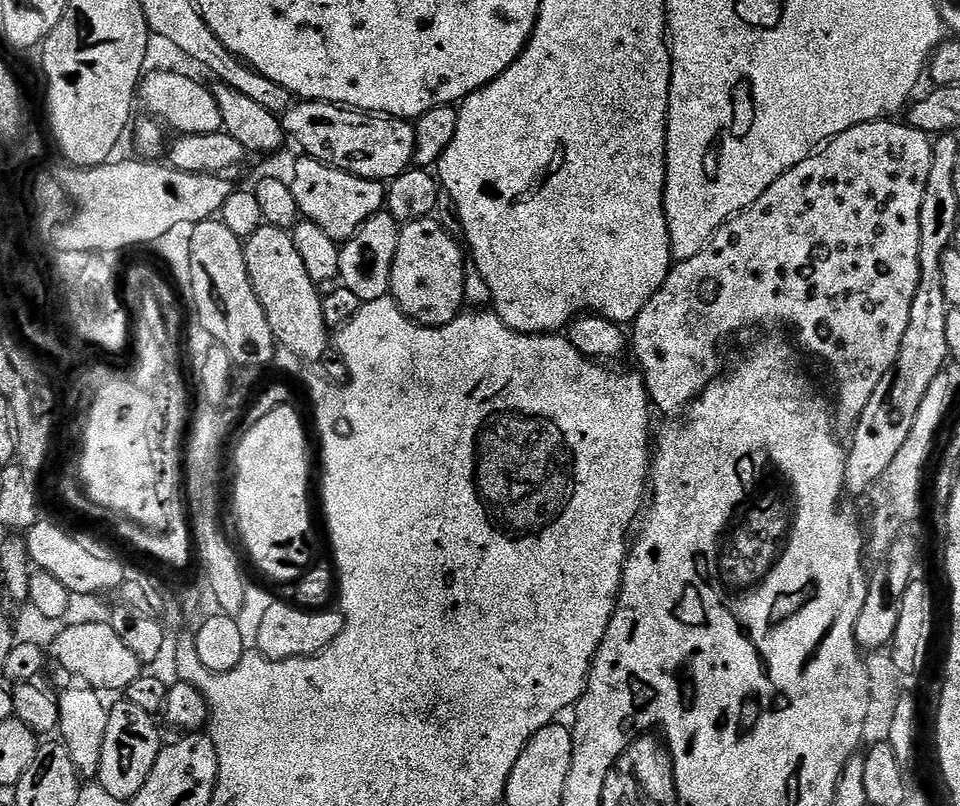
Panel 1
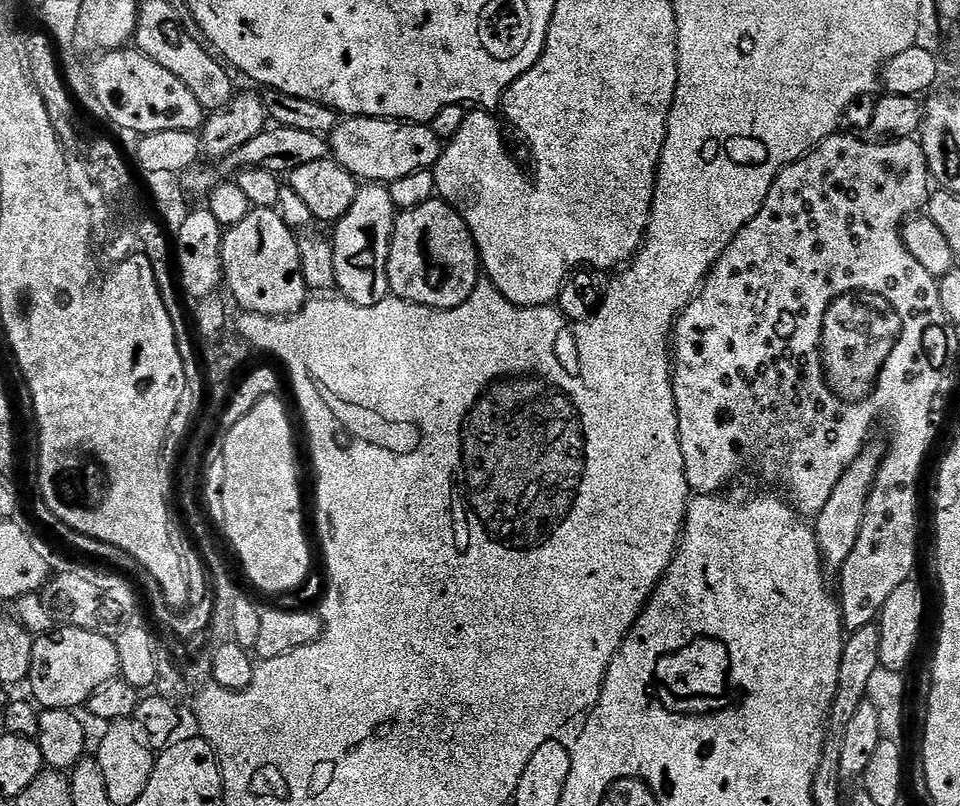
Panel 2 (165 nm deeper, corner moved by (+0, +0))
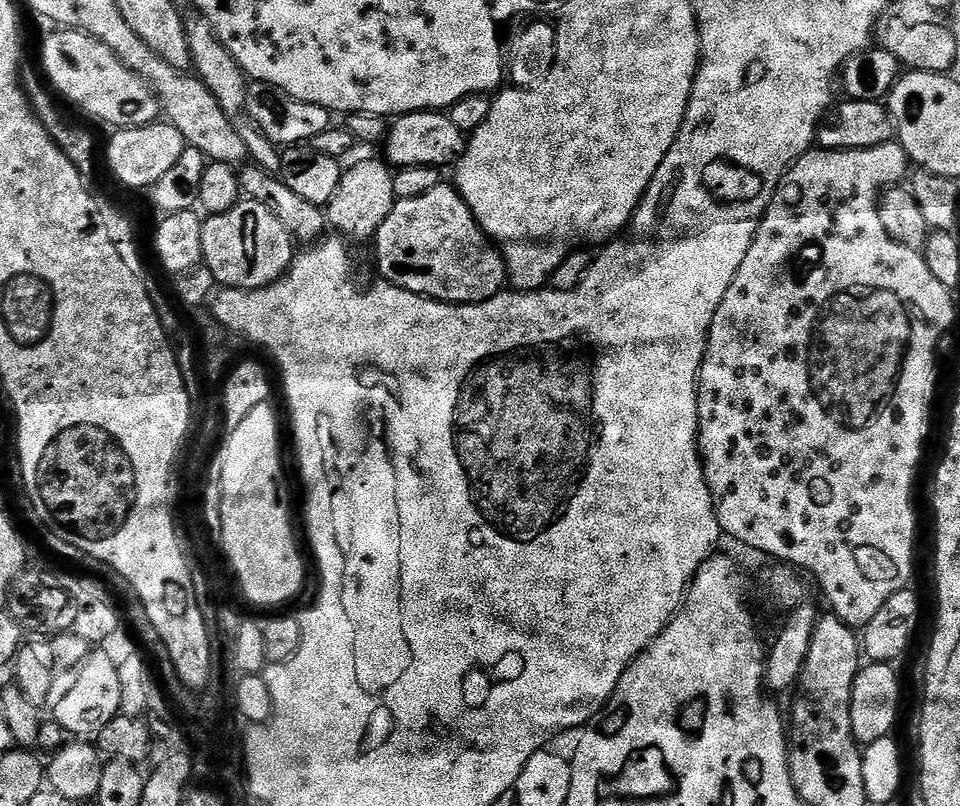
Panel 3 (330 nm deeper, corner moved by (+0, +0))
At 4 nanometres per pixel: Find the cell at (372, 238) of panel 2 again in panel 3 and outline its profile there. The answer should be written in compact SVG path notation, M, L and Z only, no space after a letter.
M383 159L380 160L360 160L353 168L345 167L344 176L338 182L338 190L332 201L326 205L327 223L331 227L333 224L341 232L337 233L349 241L371 241L378 226L386 222L386 214L390 214L390 210L396 204L393 169Z

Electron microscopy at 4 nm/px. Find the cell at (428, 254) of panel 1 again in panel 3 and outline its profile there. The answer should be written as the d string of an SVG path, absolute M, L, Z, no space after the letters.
M442 182L418 198L397 200L386 214L386 222L378 226L374 237L376 264L385 281L407 292L426 296L429 300L441 300L444 304L481 304L505 291L508 271L500 249L478 226L470 206L451 183Z

